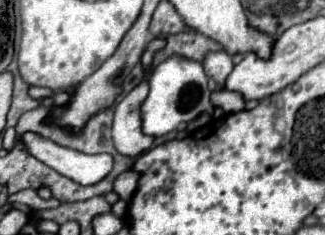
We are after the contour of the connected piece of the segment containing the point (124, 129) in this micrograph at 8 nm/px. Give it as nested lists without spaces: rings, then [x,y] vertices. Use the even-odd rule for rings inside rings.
[[[147,78],[129,92],[119,106],[115,108],[115,120],[113,120],[113,142],[119,154],[137,158],[145,150],[153,146],[153,136],[145,136],[141,130],[141,112],[139,106],[147,98],[149,84]]]

